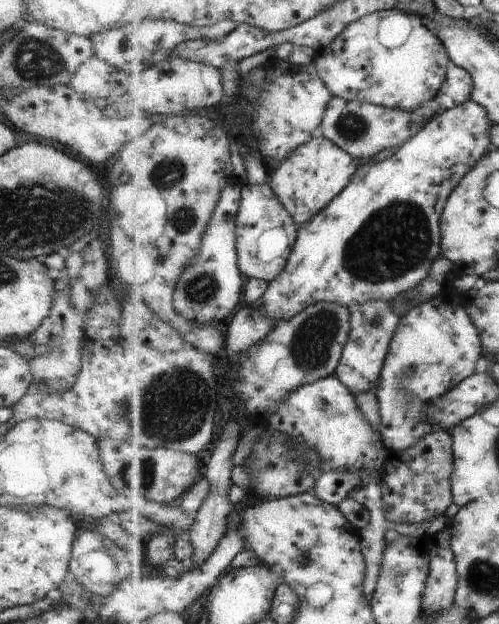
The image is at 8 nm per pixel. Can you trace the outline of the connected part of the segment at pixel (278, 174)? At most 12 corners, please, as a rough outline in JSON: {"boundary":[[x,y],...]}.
{"boundary":[[318,134],[269,185],[305,225],[353,183],[359,159]]}

